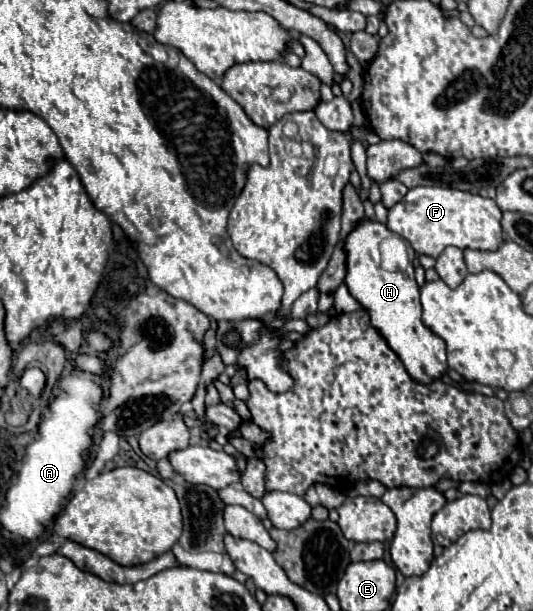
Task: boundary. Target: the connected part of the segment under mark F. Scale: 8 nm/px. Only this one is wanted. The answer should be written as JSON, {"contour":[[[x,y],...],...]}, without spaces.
{"contour":[[[417,186],[411,188],[401,202],[389,208],[387,228],[403,236],[417,254],[437,258],[447,246],[457,246],[461,250],[497,250],[503,242],[499,220],[501,210],[495,200],[453,188]]]}

